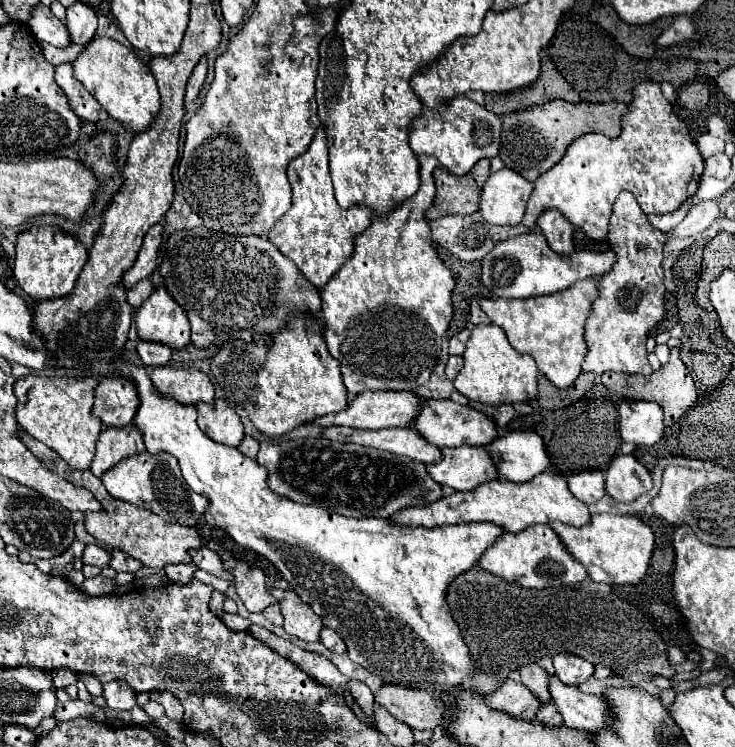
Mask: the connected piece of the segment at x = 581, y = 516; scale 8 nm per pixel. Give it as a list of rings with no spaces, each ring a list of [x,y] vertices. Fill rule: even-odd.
[[[546,470],[538,474],[534,480],[528,480],[522,484],[516,484],[510,480],[492,480],[492,482],[480,484],[470,492],[454,492],[450,496],[442,496],[432,504],[406,506],[396,514],[392,514],[390,520],[400,526],[408,524],[408,526],[424,526],[424,528],[460,524],[460,522],[492,522],[492,524],[500,524],[500,528],[504,530],[520,532],[528,526],[550,524],[554,520],[570,526],[582,526],[582,524],[588,524],[590,512],[580,500],[572,496],[562,476]]]

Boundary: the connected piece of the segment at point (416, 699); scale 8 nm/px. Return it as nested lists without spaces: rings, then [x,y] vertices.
[[[384,684],[374,694],[374,700],[378,704],[384,704],[388,712],[392,712],[412,730],[434,730],[442,724],[444,702],[430,692]]]

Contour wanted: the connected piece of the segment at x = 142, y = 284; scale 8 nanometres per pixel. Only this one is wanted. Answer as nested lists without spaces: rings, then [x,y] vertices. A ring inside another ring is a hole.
[[[144,278],[140,282],[136,282],[130,290],[128,290],[128,302],[134,308],[140,308],[140,304],[152,294],[152,278]]]

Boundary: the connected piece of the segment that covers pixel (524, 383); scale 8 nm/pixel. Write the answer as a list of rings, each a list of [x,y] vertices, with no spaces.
[[[494,324],[474,326],[462,358],[464,358],[464,366],[454,378],[454,388],[460,394],[464,394],[468,400],[474,400],[486,406],[498,406],[498,404],[526,402],[536,396],[538,368],[534,358],[530,354],[516,352],[510,346],[500,326],[494,326]]]

